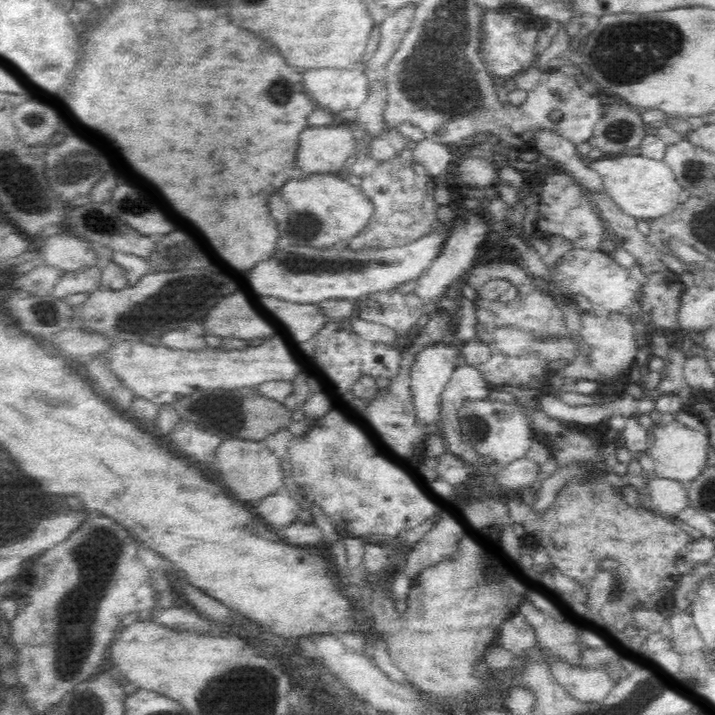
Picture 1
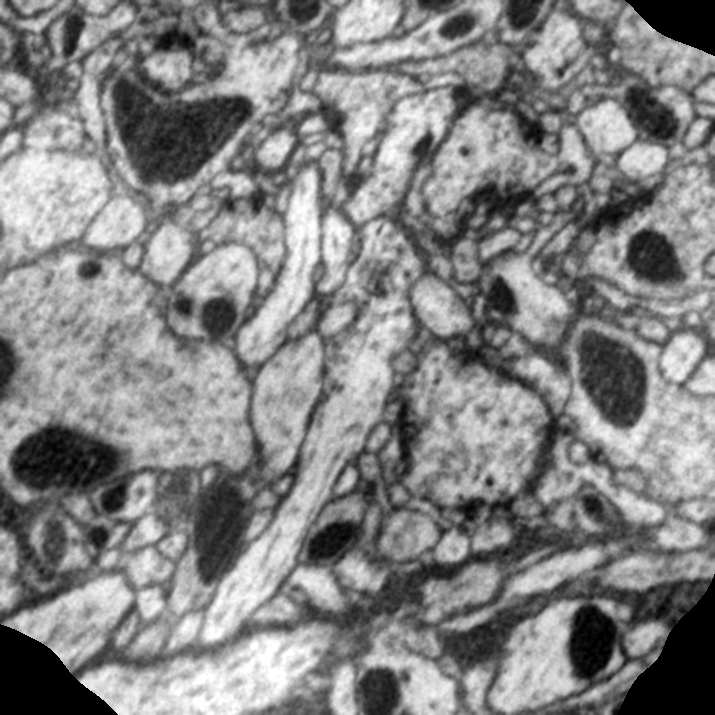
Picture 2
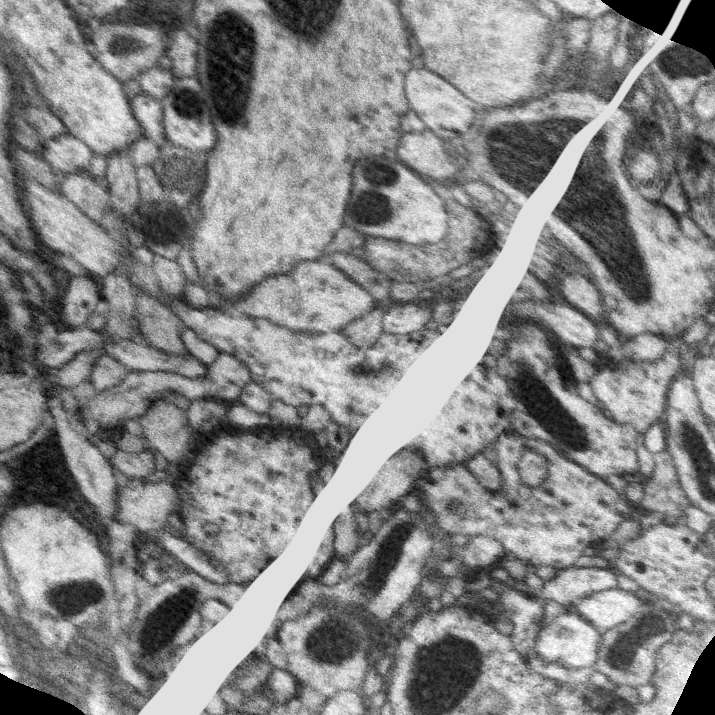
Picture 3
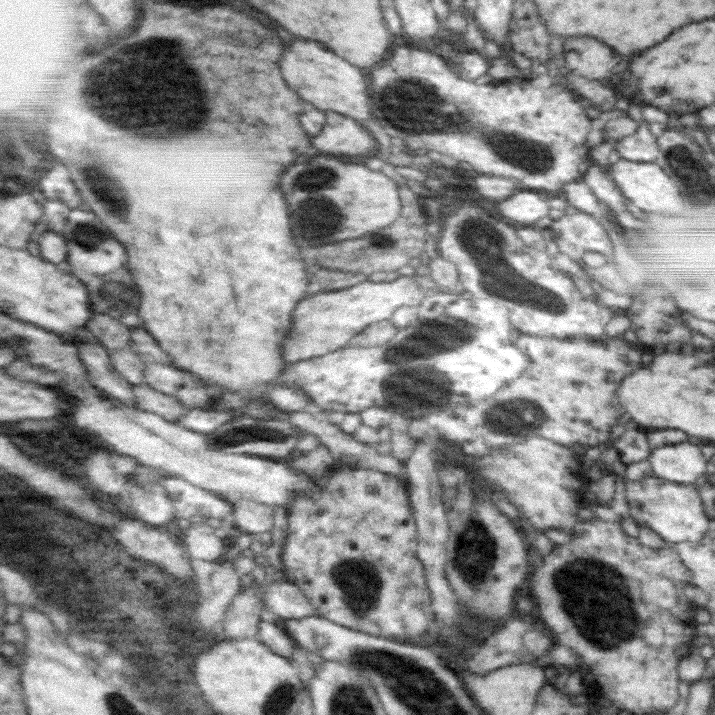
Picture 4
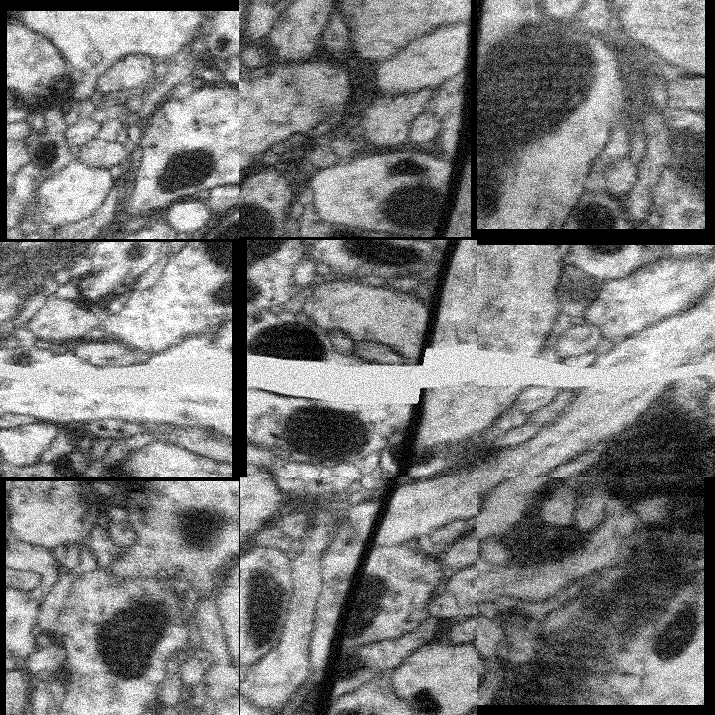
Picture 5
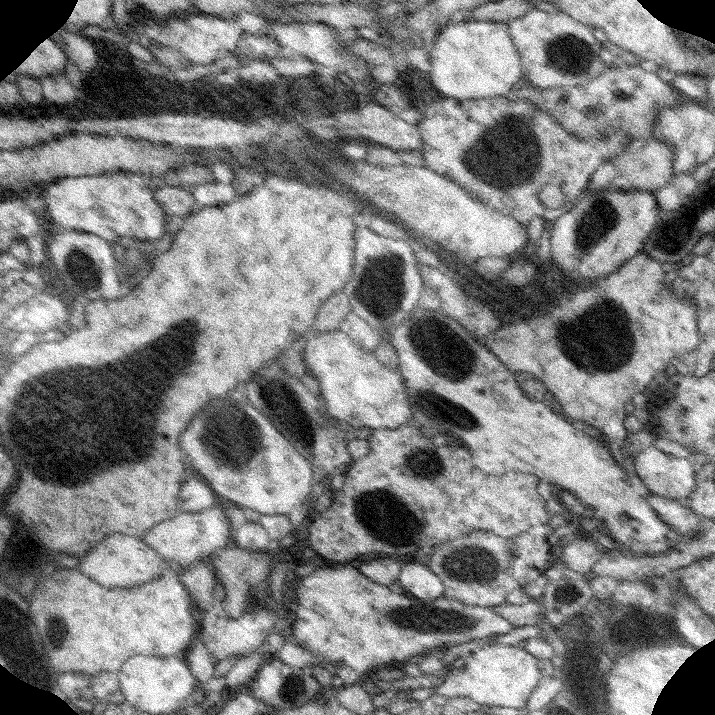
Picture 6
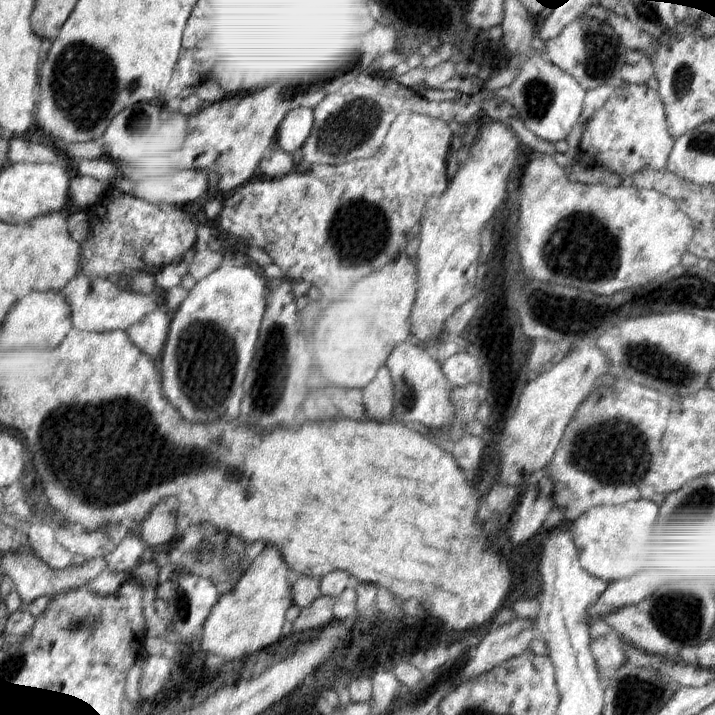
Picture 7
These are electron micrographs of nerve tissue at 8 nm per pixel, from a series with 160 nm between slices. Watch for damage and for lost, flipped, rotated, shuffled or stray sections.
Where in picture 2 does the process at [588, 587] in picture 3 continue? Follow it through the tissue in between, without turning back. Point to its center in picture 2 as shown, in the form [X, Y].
[575, 162]

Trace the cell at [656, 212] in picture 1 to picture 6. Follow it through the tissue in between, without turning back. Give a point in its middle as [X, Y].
[496, 675]

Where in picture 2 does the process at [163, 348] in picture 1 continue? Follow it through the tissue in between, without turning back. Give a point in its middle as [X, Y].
[357, 381]

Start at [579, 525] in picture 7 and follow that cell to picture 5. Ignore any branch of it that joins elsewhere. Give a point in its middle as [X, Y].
[445, 684]

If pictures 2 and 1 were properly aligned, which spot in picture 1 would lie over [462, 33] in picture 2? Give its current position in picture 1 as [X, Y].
[681, 273]

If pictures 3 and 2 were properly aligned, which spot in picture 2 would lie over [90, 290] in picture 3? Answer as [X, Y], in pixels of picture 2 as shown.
[280, 616]

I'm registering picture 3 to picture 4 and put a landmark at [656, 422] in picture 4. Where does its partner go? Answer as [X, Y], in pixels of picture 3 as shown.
[606, 567]

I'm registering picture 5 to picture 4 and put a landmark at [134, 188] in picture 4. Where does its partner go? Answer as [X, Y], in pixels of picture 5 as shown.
[548, 159]

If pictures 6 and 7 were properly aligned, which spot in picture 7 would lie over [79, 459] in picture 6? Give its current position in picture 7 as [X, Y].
[69, 420]

